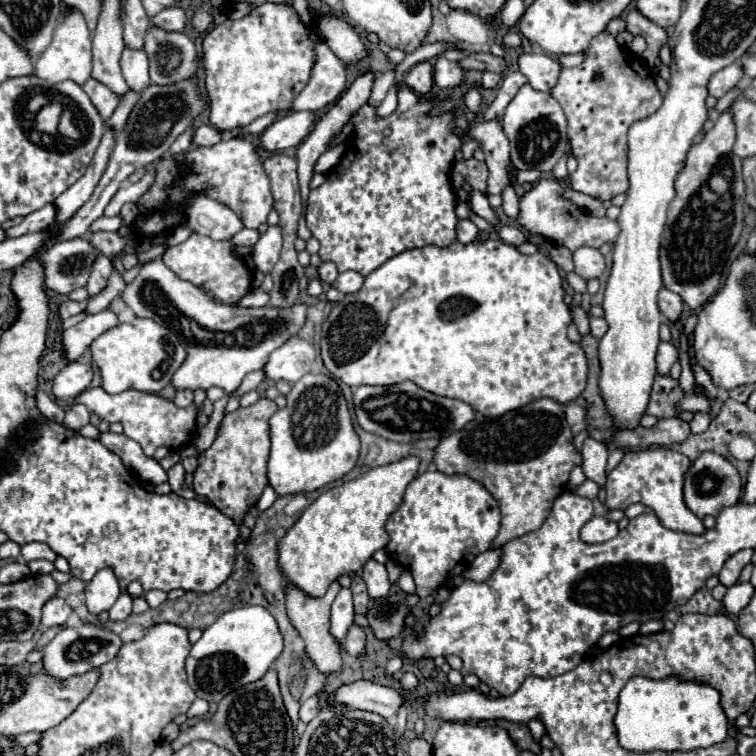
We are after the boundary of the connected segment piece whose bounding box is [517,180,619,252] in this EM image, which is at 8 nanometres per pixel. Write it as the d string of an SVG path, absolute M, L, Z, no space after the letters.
M541 180L529 190L521 200L521 212L517 222L531 234L541 234L551 238L551 242L569 248L571 252L581 248L581 246L591 246L591 248L601 248L605 242L615 242L619 234L619 226L615 220L609 218L595 218L587 210L581 210L577 204L563 200L563 186L557 180Z

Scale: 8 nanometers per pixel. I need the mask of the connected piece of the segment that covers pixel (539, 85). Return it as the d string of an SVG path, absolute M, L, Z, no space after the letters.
M541 52L521 54L517 64L519 64L519 72L527 78L527 82L535 90L549 92L553 88L553 84L557 84L557 80L559 80L561 66L557 60L553 60L547 54L541 54Z

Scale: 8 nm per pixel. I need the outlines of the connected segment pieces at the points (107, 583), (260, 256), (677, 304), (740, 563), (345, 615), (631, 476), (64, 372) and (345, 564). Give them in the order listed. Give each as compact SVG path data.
M101 568L91 582L87 582L85 586L85 604L89 608L89 612L99 614L103 610L109 610L117 596L121 594L117 576L113 574L111 568Z
M269 226L253 246L253 264L259 272L269 274L281 252L281 226Z
M661 288L659 292L659 310L671 320L675 322L683 310L683 304L681 304L681 296L667 290L667 288Z
M747 548L747 550L741 550L741 552L733 554L733 556L725 562L723 570L719 572L719 582L721 582L723 586L727 586L727 588L729 588L729 586L733 586L733 584L737 582L739 574L741 574L743 566L751 562L751 556L753 556L753 550L751 550L751 548Z
M341 588L333 606L331 606L331 636L337 642L343 642L349 626L353 624L353 596L349 588Z
M653 448L653 450L641 450L641 452L629 452L621 464L607 474L607 500L605 500L605 510L625 510L635 502L643 502L647 508L651 508L661 524L669 530L677 532L693 532L701 534L705 532L703 522L685 506L683 500L683 482L685 482L685 472L689 470L691 460L675 452L671 448Z
M69 362L53 378L51 392L57 400L71 400L91 384L91 378L93 378L93 370L89 364Z
M407 456L397 462L371 468L363 476L343 482L341 486L335 486L327 492L323 492L303 514L301 518L289 528L285 538L279 544L279 560L281 560L281 572L287 576L291 584L307 592L309 596L323 596L333 580L337 580L343 574L355 574L359 572L365 562L379 550L385 548L389 542L389 534L385 530L387 518L399 508L407 484L417 476L421 458Z

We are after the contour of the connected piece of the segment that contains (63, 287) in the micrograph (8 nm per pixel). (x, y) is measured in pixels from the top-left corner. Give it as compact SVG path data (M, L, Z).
M85 238L65 240L53 248L47 248L39 256L45 274L45 286L59 294L69 294L71 290L85 286L95 258L97 248L93 248Z

